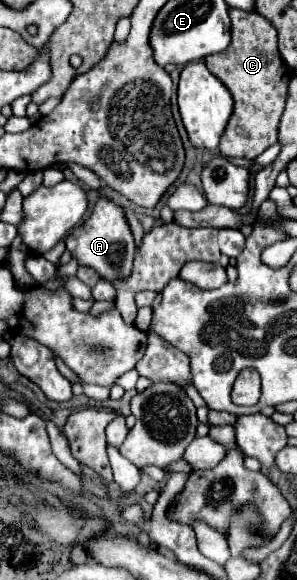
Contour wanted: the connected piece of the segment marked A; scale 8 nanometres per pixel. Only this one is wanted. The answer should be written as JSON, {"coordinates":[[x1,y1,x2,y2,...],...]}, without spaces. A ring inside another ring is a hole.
{"coordinates":[[100,196,98,204,94,206,92,216,68,234,66,248,72,254,72,258,78,260,80,266,92,268,94,272,98,272,98,276,102,280,108,280,108,282,124,280,132,272,132,262,134,262,132,232,126,224,126,218,124,218,120,206,116,206,112,200,108,200,104,196]]}

